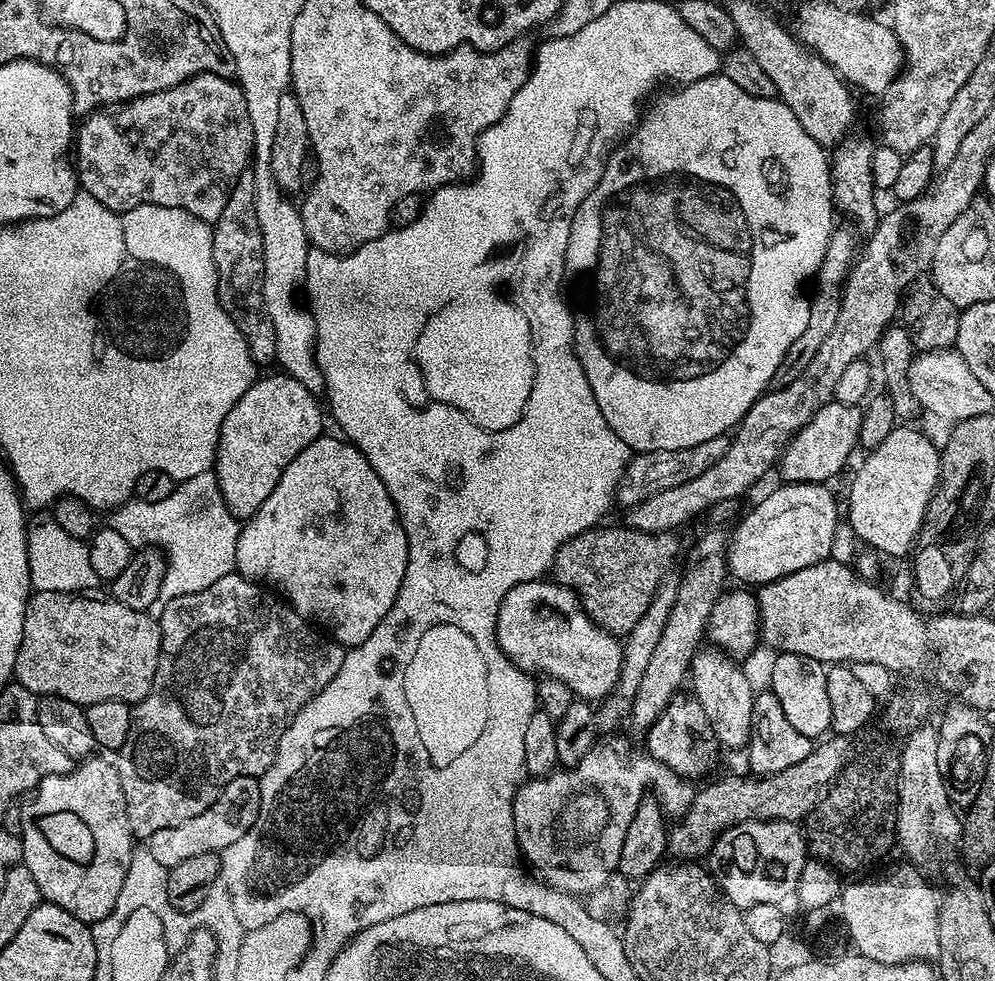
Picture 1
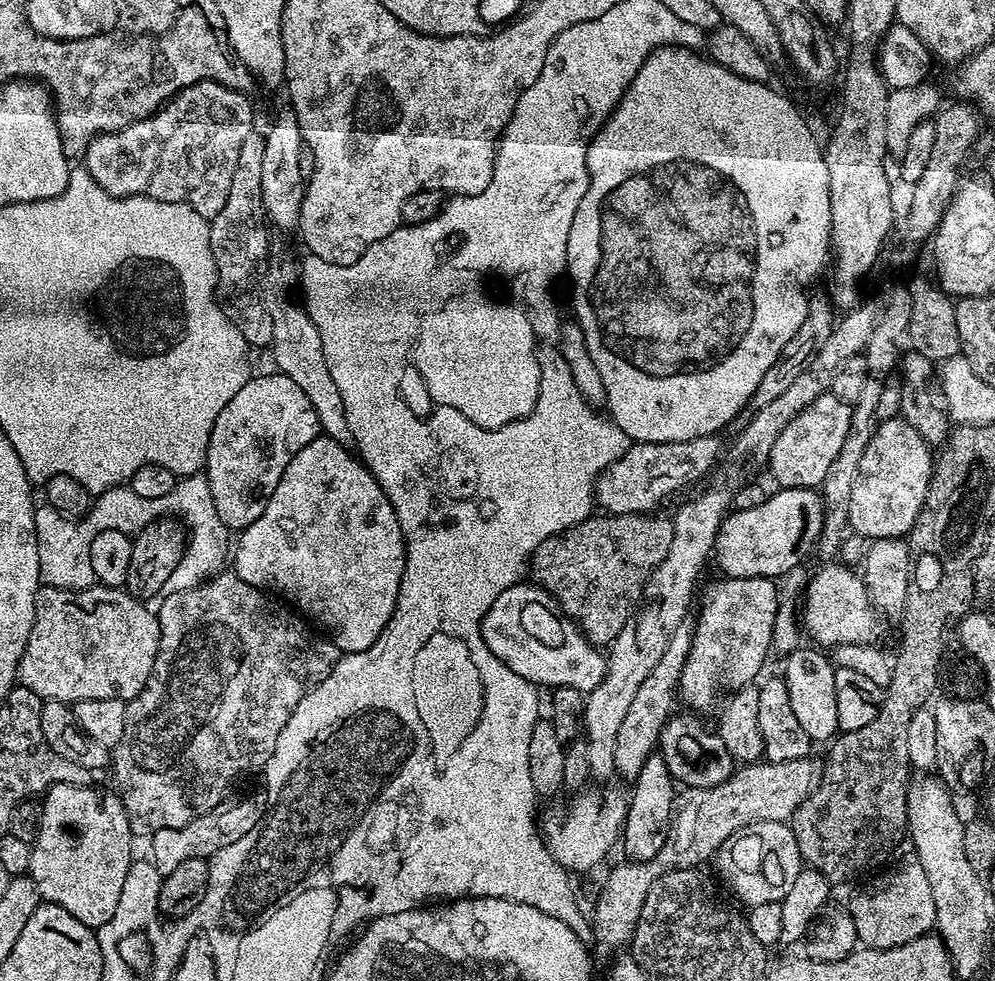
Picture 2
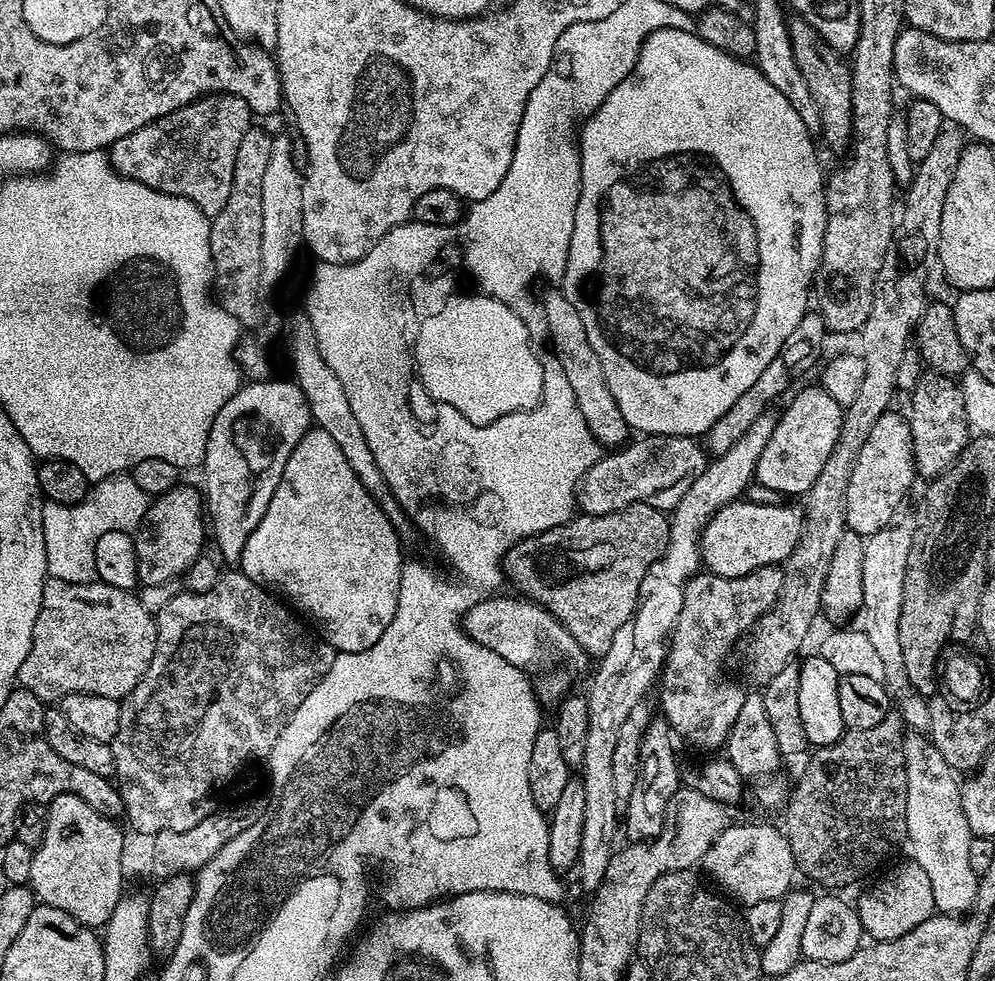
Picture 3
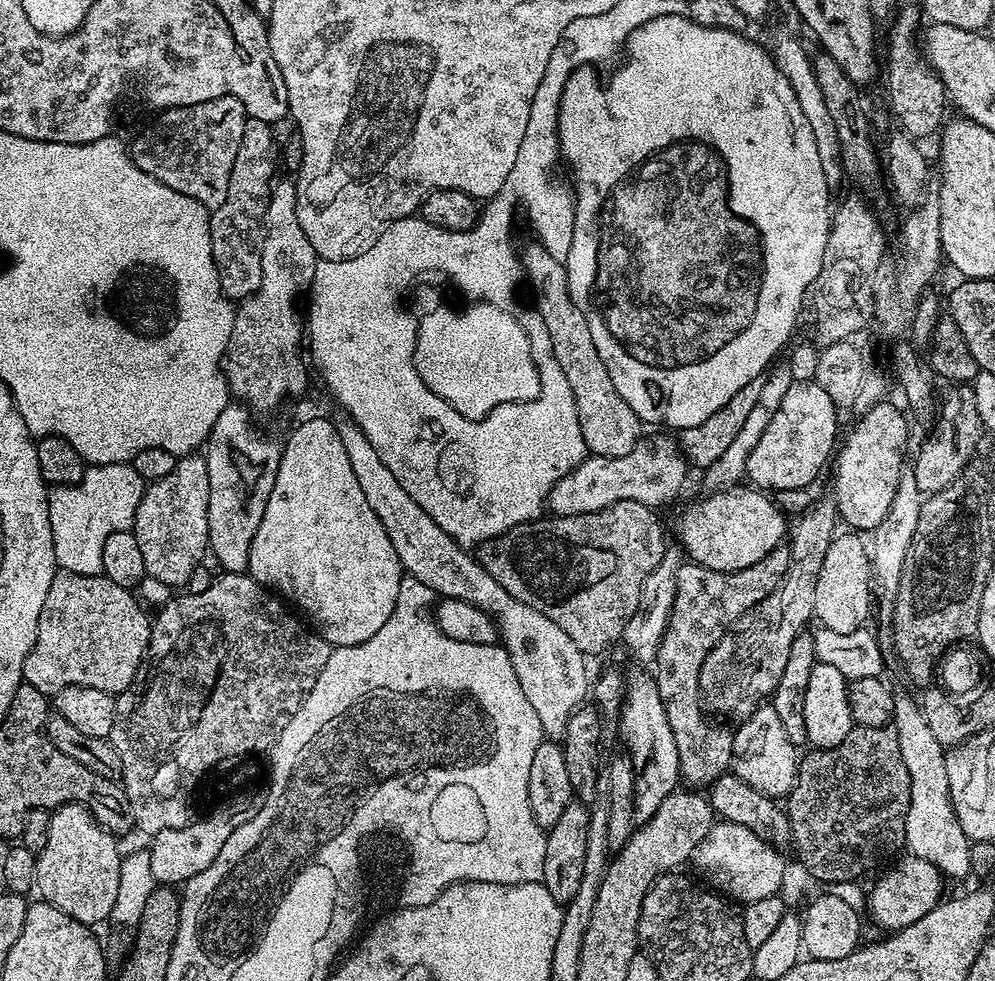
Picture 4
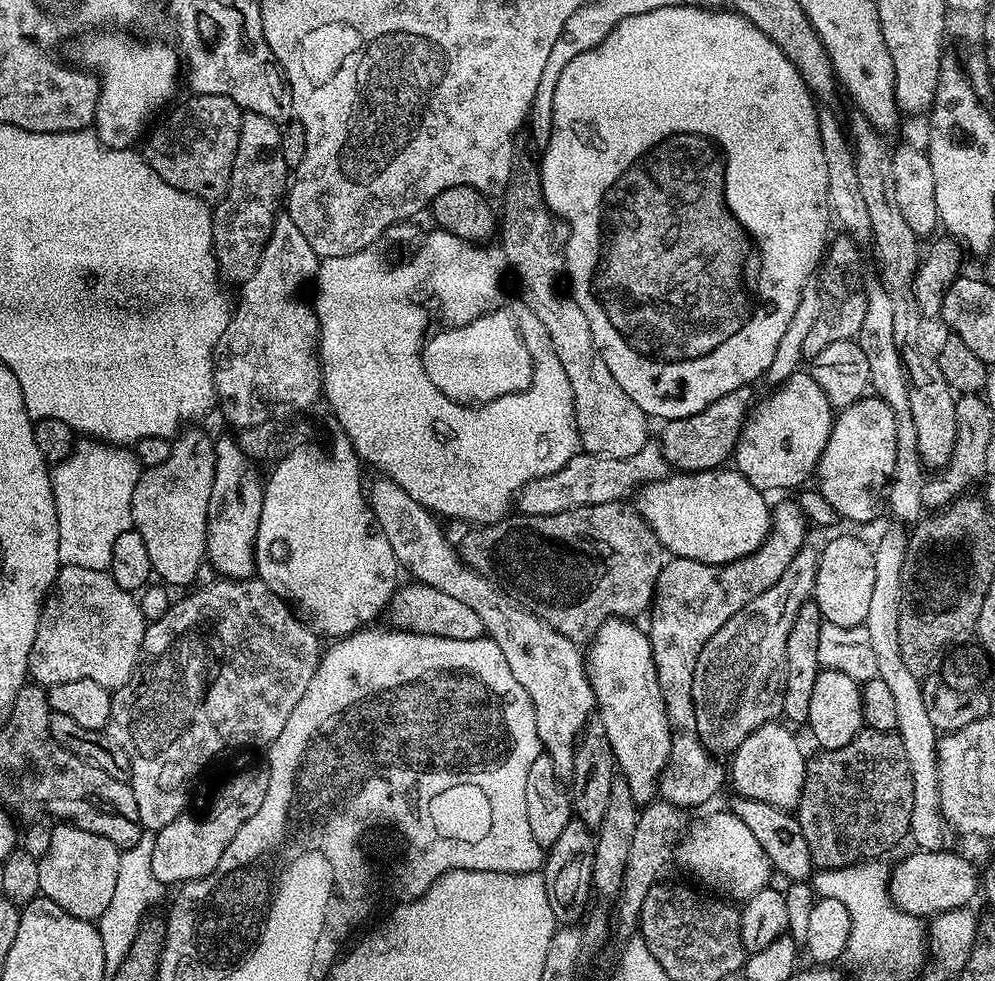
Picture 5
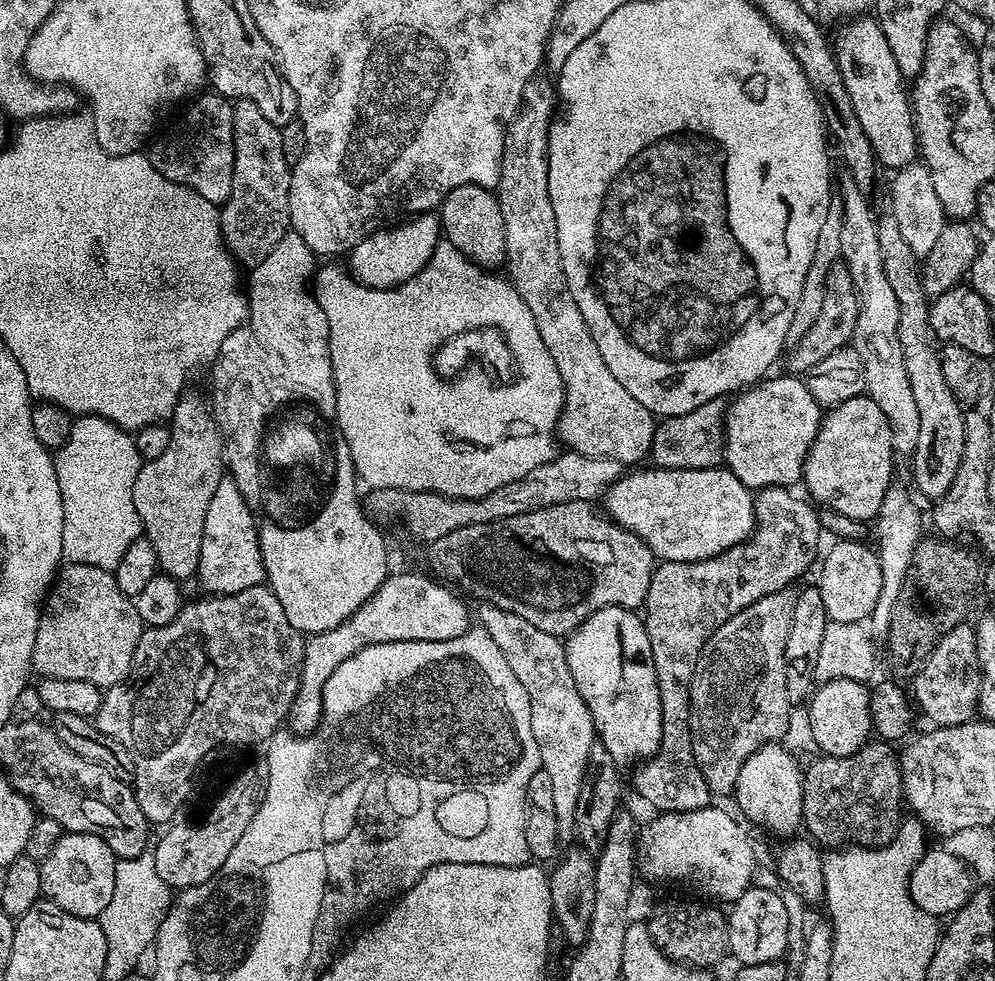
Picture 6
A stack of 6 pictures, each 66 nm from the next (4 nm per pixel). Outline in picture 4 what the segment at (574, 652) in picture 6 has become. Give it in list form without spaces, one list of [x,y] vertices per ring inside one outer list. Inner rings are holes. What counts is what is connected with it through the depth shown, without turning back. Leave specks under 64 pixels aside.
[[[644,672],[637,674],[626,688],[624,702],[620,706],[618,725],[620,736],[624,739],[626,755],[634,762],[636,777],[634,778],[634,818],[637,825],[645,824],[658,811],[658,806],[681,783],[680,763],[678,762],[678,746],[674,746],[674,730],[670,730],[670,718],[666,718],[666,706],[662,706],[662,694],[658,694],[658,686],[651,675]]]

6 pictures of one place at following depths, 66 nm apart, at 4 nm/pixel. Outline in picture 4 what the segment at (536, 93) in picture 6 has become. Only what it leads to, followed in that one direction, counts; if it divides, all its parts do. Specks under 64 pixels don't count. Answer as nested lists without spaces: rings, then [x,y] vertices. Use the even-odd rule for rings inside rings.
[[[543,243],[523,245],[522,276],[532,287],[532,296],[536,313],[546,322],[546,331],[550,334],[550,346],[554,350],[554,358],[566,370],[566,378],[570,382],[570,390],[574,390],[574,402],[578,406],[578,422],[582,426],[584,441],[589,453],[594,456],[618,458],[622,454],[630,454],[642,435],[642,422],[630,405],[622,399],[622,394],[614,390],[614,382],[610,382],[610,374],[606,374],[606,366],[602,358],[598,358],[598,350],[594,347],[594,338],[590,338],[590,325],[586,323],[586,314],[578,310],[578,306],[568,293],[568,269],[558,259],[544,249]]]

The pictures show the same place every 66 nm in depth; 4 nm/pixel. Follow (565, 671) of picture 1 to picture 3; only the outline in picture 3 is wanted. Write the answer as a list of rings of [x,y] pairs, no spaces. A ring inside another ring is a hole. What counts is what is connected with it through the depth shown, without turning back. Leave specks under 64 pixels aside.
[[[519,594],[512,596],[489,595],[488,599],[480,600],[464,615],[462,627],[464,633],[478,646],[486,646],[486,650],[494,650],[498,658],[506,658],[518,669],[529,670],[544,664],[551,658],[552,652],[560,660],[568,664],[585,663],[584,652],[570,638],[570,634],[554,619],[548,611],[533,600]]]

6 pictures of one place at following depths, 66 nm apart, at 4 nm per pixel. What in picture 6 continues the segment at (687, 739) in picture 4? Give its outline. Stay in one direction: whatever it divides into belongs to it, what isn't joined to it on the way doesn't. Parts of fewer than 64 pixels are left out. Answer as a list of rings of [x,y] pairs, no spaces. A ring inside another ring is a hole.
[[[761,488],[755,493],[752,505],[756,511],[756,526],[752,533],[740,544],[730,546],[722,554],[711,556],[708,560],[694,562],[657,563],[650,578],[650,590],[642,605],[642,619],[646,626],[646,634],[650,638],[650,650],[654,654],[654,670],[656,685],[660,691],[662,702],[662,742],[656,753],[643,761],[635,769],[632,784],[636,792],[649,804],[661,812],[689,812],[709,807],[713,799],[712,790],[700,767],[696,765],[692,749],[692,725],[688,711],[690,710],[690,682],[694,674],[694,666],[700,657],[702,646],[738,610],[750,606],[750,602],[758,602],[760,598],[777,592],[783,588],[793,587],[796,579],[812,564],[812,555],[816,552],[816,543],[822,537],[820,518],[817,509],[803,495],[795,496],[792,490],[783,488]]]

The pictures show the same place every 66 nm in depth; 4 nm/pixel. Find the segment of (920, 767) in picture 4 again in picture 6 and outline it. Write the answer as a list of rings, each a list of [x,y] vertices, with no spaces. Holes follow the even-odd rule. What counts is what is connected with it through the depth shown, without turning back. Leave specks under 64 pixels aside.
[[[894,484],[888,488],[887,494],[882,500],[876,523],[878,523],[876,553],[882,570],[882,590],[870,617],[870,628],[873,633],[884,634],[887,633],[890,626],[890,614],[894,614],[894,602],[902,590],[905,576],[912,564],[913,550],[916,549],[923,535],[921,533],[922,516],[911,496],[899,484]]]

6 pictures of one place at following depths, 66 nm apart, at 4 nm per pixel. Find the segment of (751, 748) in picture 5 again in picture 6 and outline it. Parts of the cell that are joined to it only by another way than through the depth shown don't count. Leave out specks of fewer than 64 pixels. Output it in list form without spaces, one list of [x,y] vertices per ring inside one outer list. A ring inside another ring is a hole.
[[[783,743],[764,744],[742,766],[742,774],[738,774],[734,801],[744,811],[745,821],[753,820],[764,828],[769,828],[779,838],[792,838],[801,831],[804,818],[804,778],[802,768],[784,749]]]

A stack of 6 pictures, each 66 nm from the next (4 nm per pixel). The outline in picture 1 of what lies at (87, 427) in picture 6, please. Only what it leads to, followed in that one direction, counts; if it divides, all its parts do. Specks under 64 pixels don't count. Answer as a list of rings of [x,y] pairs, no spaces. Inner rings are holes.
[[[215,471],[179,481],[170,498],[162,498],[162,502],[142,502],[133,498],[111,509],[109,516],[112,517],[106,520],[107,527],[118,530],[132,549],[155,546],[163,551],[166,567],[162,596],[165,601],[206,590],[206,586],[214,586],[218,578],[233,575],[242,524],[226,506]],[[36,514],[28,520],[26,546],[30,562],[30,582],[37,592],[82,594],[95,591],[101,580],[90,563],[87,543],[62,530],[51,515]]]

